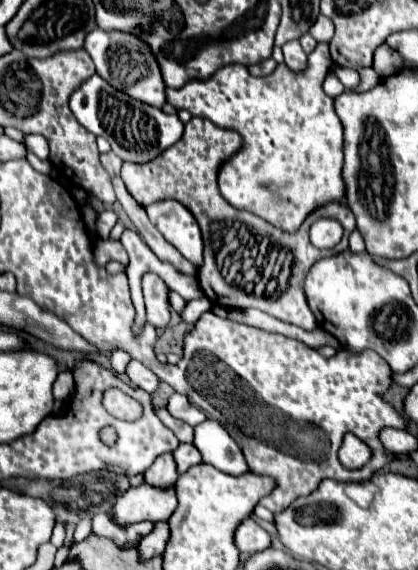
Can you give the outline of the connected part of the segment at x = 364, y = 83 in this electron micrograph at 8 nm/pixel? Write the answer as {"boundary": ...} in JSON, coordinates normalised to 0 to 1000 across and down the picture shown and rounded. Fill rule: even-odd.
{"boundary":[[[892,119],[888,123],[859,123],[859,133],[864,133],[864,147],[859,147],[854,161],[883,158],[883,154],[892,154],[892,151],[907,147],[907,130]]]}

